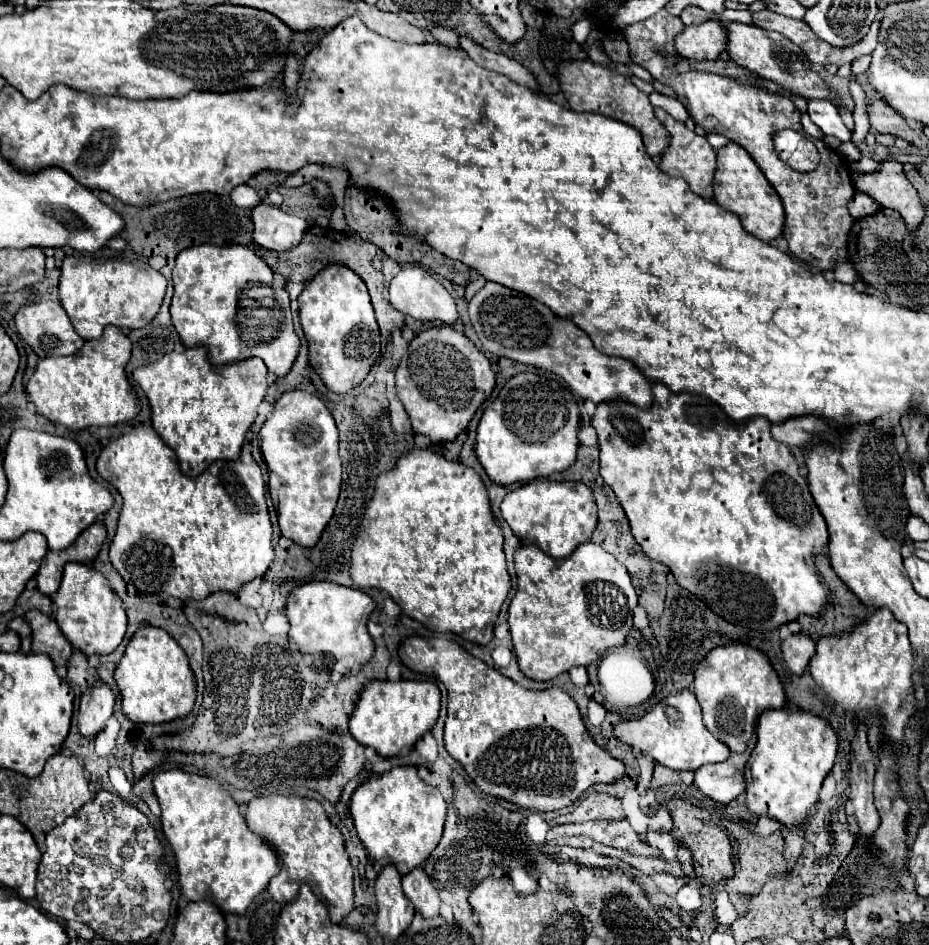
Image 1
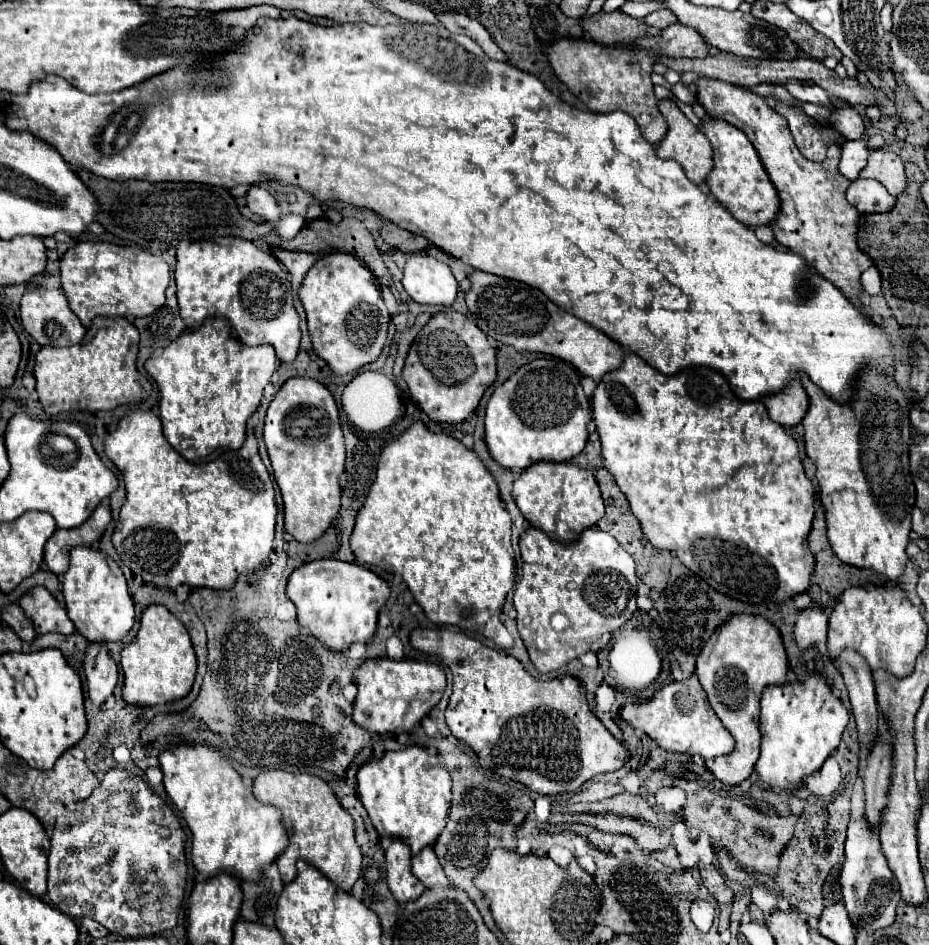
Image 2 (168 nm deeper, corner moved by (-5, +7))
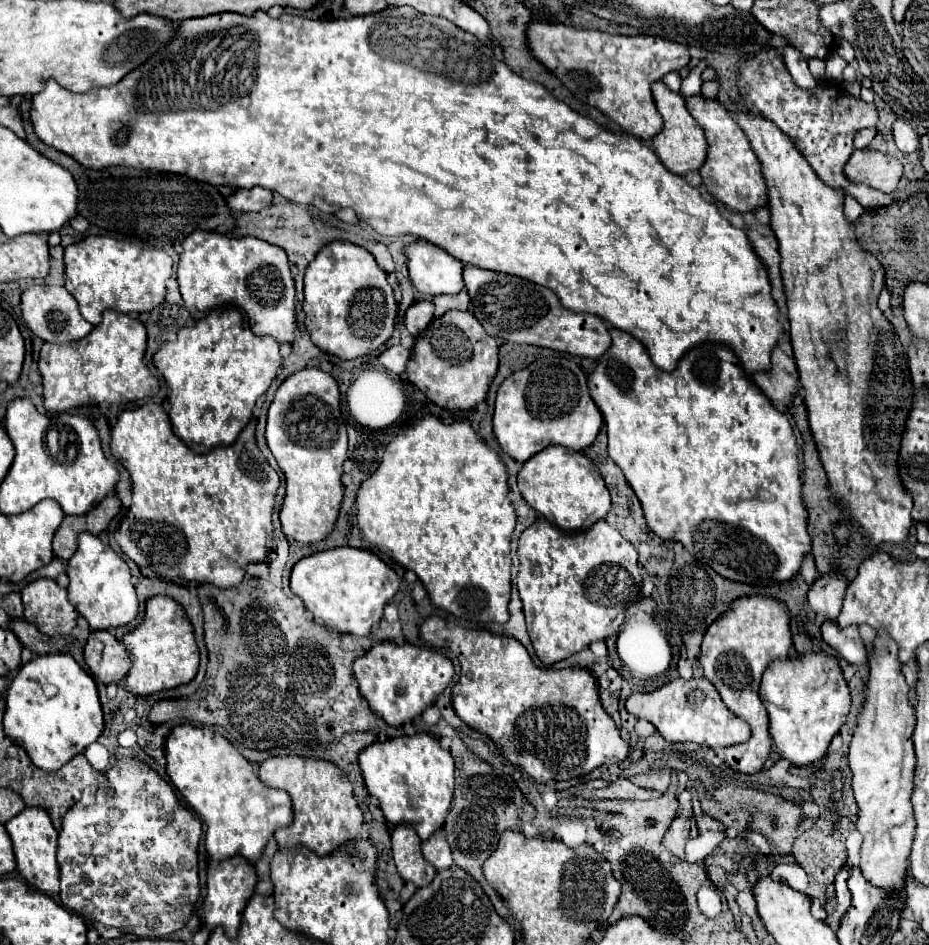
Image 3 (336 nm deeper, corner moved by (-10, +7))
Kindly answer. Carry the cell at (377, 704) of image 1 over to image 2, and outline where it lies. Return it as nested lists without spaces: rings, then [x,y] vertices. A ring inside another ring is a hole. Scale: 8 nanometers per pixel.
[[[368,659],[356,669],[354,681],[358,687],[358,697],[354,701],[352,721],[370,733],[410,733],[414,727],[438,705],[444,689],[444,671],[426,661],[410,659]]]

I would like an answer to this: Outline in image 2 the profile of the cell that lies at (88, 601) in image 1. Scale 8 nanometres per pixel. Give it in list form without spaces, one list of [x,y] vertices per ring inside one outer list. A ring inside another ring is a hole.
[[[90,547],[70,551],[70,569],[62,577],[66,611],[76,631],[90,643],[120,641],[134,625],[134,603],[120,567],[104,553]]]

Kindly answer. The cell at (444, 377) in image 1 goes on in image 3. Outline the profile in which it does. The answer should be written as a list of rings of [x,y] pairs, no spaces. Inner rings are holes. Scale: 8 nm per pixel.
[[[447,311],[445,315],[431,321],[431,325],[415,339],[413,355],[407,363],[407,379],[419,387],[435,405],[443,409],[471,409],[481,403],[489,391],[489,385],[497,373],[499,357],[497,343],[491,335],[485,333],[483,325],[475,319],[471,311]]]

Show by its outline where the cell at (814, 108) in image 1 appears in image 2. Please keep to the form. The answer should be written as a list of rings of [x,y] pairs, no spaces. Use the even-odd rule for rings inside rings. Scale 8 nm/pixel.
[[[788,81],[786,89],[790,91],[792,97],[796,97],[798,101],[804,103],[814,103],[814,105],[822,105],[832,109],[832,101],[828,97],[828,93],[822,87],[816,85],[808,85],[808,83],[800,83],[800,81]]]

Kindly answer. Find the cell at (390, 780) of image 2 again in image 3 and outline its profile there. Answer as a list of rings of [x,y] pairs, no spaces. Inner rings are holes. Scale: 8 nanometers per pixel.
[[[431,733],[403,735],[387,741],[375,741],[359,753],[367,791],[379,799],[381,811],[391,825],[411,825],[421,841],[443,827],[453,801],[455,761]]]

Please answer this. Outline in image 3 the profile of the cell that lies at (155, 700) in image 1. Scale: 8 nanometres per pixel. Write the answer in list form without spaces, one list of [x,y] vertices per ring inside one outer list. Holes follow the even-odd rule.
[[[155,595],[145,603],[145,617],[123,637],[123,645],[131,655],[131,669],[127,673],[125,689],[135,695],[151,695],[163,689],[173,689],[189,683],[199,669],[199,649],[193,637],[193,627],[185,609],[167,595]]]

